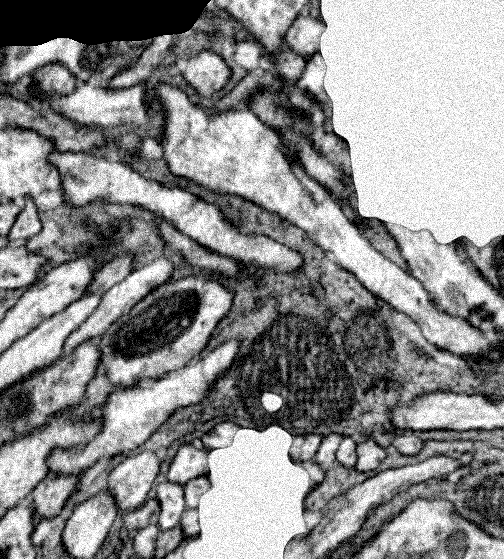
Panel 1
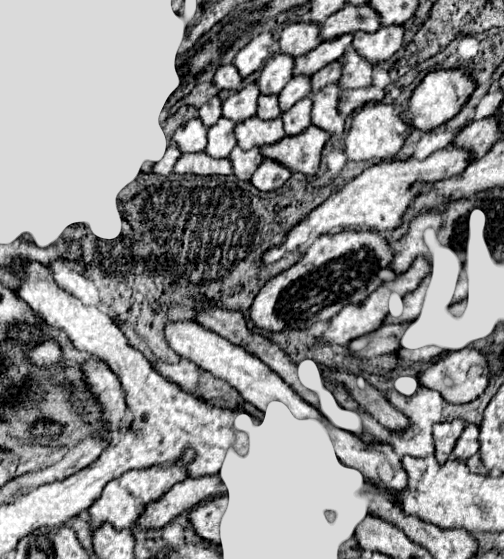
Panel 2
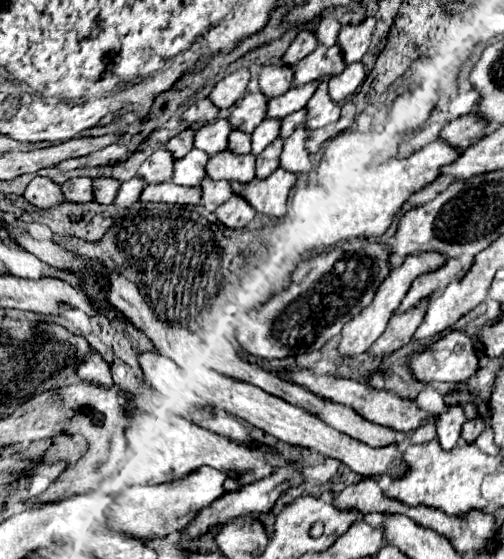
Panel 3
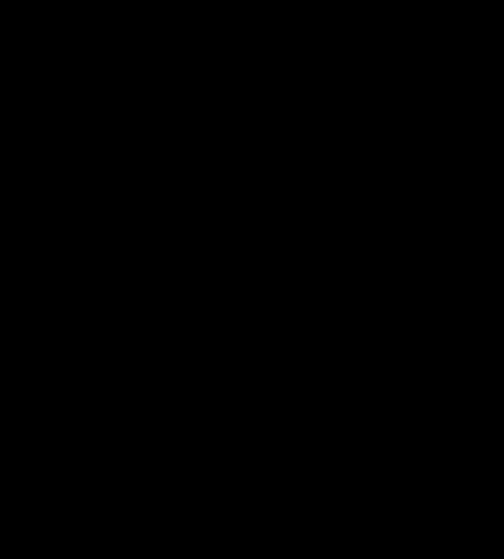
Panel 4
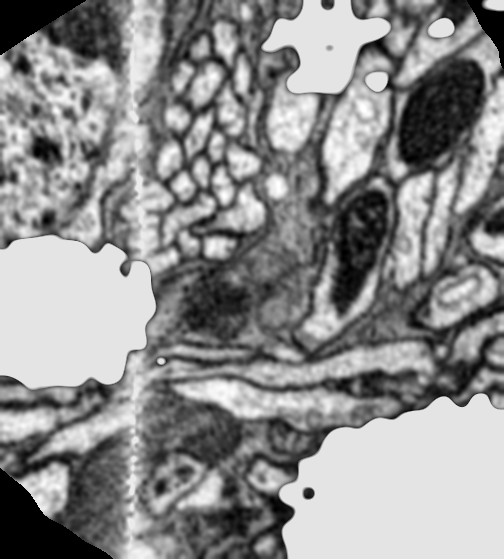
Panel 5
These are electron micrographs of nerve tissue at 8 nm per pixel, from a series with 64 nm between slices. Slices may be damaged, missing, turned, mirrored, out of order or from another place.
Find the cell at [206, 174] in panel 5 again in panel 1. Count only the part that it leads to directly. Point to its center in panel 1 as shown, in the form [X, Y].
[192, 523]

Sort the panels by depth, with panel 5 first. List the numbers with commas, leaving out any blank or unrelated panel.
5, 3, 2, 1

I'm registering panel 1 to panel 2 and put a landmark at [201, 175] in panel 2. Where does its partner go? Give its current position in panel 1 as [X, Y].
[298, 429]

